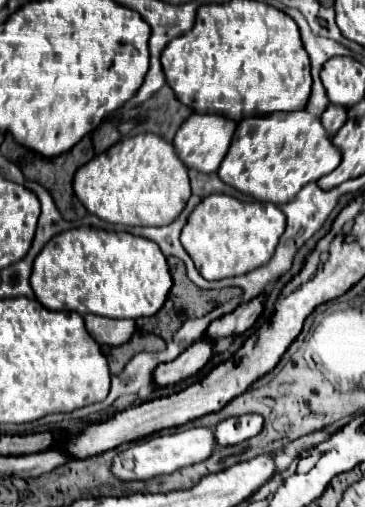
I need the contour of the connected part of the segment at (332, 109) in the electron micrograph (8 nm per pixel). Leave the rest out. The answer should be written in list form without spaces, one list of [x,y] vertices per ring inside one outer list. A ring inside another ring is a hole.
[[[329,103],[329,107],[321,115],[321,123],[329,131],[329,135],[335,135],[337,129],[341,129],[345,121],[347,121],[347,109],[335,103]]]

